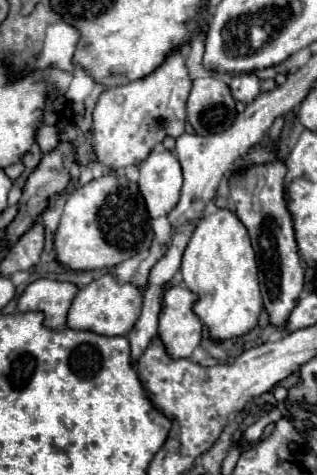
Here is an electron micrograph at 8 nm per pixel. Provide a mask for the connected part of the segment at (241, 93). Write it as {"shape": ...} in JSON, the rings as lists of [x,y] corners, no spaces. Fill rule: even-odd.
{"shape":[[[237,74],[229,82],[233,98],[239,102],[251,102],[261,94],[261,80],[255,74]]]}

